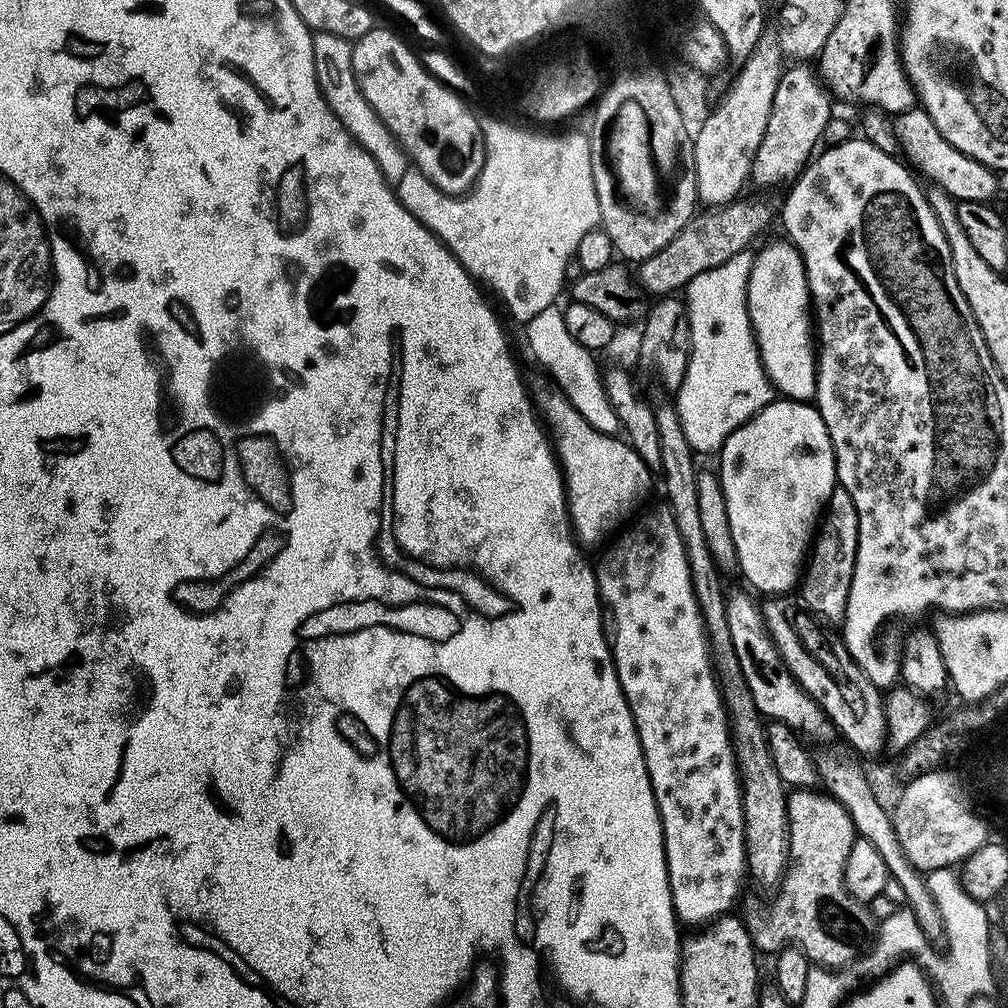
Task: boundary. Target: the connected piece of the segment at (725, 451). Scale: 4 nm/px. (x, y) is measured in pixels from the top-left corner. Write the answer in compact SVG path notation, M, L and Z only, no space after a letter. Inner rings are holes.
M787 398L773 399L761 412L744 423L718 453L720 485L726 494L726 514L730 518L730 534L734 534L734 550L739 575L744 575L760 592L779 597L795 589L802 580L802 569L809 555L814 533L830 494L838 486L836 455L822 422L820 411L811 403Z

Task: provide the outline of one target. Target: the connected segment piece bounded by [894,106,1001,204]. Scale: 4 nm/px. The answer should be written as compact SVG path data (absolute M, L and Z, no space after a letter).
M917 106L909 112L899 113L894 120L894 135L899 151L908 155L907 163L921 177L924 175L929 185L946 190L957 202L965 200L986 204L995 201L995 196L1000 192L1001 177L982 162L962 154L962 150L954 150L954 146L950 146L950 142L938 134L938 126L934 126L930 114L926 114L923 108Z

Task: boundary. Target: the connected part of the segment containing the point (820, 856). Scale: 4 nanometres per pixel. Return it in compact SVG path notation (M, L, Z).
M796 790L787 797L788 804L788 866L784 870L784 879L780 881L780 887L778 891L771 897L772 905L767 908L764 904L759 904L756 900L745 899L744 912L742 911L742 919L744 925L748 928L750 938L754 942L754 946L761 952L772 952L771 954L779 953L780 949L787 948L789 946L793 948L799 948L803 952L804 957L811 960L813 965L822 968L844 968L847 964L853 963L869 947L870 941L873 939L874 933L878 928L877 917L872 917L872 912L867 903L863 900L850 895L848 887L844 881L844 871L846 870L846 858L850 858L850 846L854 846L856 841L856 827L854 822L850 818L850 814L846 809L834 799L833 796L829 796L820 790Z

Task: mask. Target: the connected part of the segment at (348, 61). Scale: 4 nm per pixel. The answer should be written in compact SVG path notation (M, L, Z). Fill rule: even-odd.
M313 31L312 45L318 86L330 110L338 118L338 122L342 122L344 129L356 139L358 146L362 146L362 150L366 150L366 154L370 154L370 158L378 162L378 170L382 170L388 183L394 186L410 166L408 153L405 152L404 146L398 143L396 135L386 126L386 122L378 118L370 102L366 102L366 98L360 92L352 65L353 41L342 38L338 34Z

